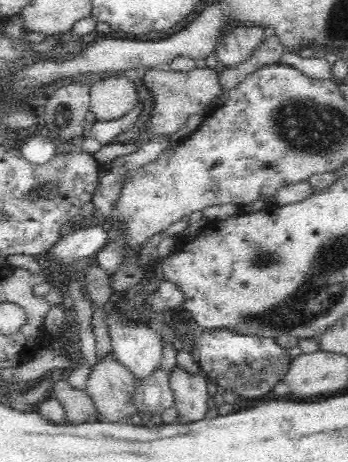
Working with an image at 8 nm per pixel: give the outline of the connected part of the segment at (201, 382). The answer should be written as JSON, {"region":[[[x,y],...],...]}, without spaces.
{"region":[[[178,367],[169,376],[179,421],[187,424],[201,421],[209,409],[208,378],[202,374],[190,375]]]}

